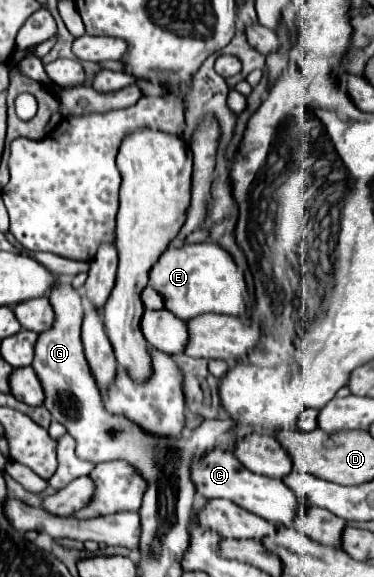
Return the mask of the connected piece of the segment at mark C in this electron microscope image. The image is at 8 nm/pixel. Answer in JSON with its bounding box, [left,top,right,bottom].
[191,445,307,527]

